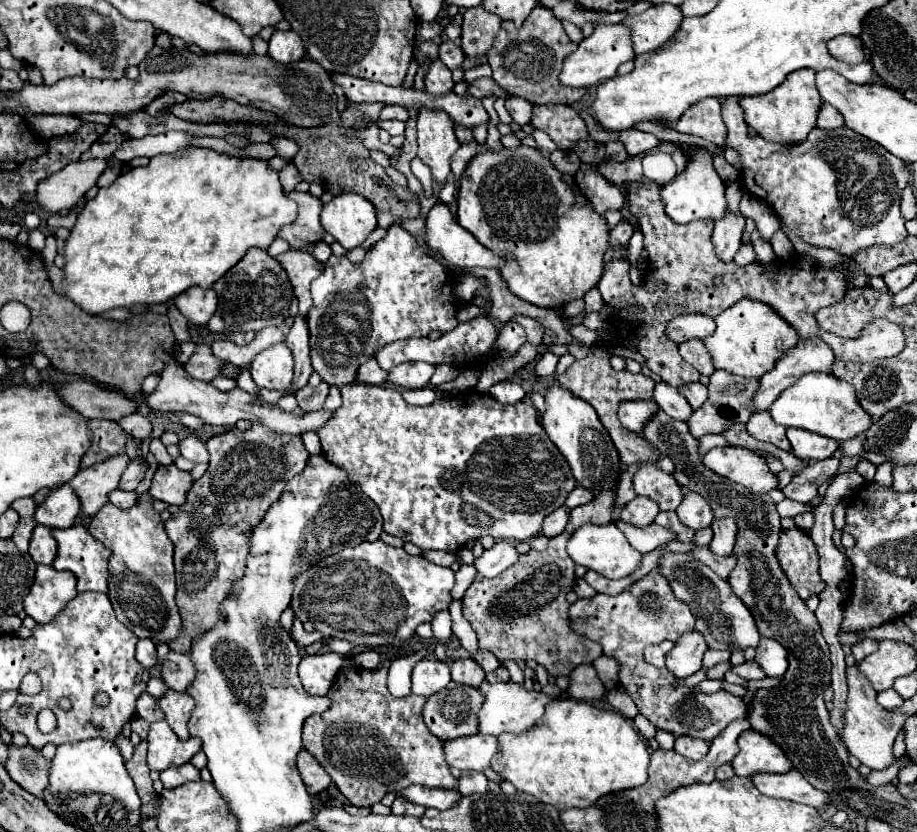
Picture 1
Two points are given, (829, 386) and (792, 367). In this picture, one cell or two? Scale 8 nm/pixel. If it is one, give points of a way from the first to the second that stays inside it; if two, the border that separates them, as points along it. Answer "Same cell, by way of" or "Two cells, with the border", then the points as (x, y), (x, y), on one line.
Two cells, with the border (769, 410), (775, 399), (785, 389), (794, 385), (803, 375), (812, 372), (832, 374)

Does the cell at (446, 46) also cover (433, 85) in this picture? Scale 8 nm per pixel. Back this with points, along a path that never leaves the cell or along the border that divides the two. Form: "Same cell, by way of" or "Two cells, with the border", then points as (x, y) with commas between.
Two cells, with the border (439, 59), (445, 65), (447, 65), (449, 69), (451, 69), (454, 84)

